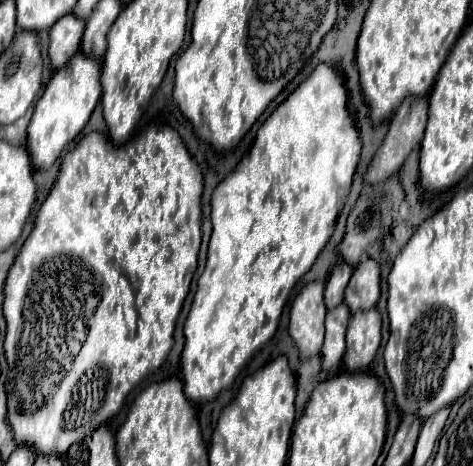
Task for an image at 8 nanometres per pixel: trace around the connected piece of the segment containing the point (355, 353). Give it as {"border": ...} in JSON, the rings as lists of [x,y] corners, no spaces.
{"border":[[[377,308],[351,316],[347,328],[347,350],[343,356],[347,372],[363,372],[381,344],[381,314]]]}

